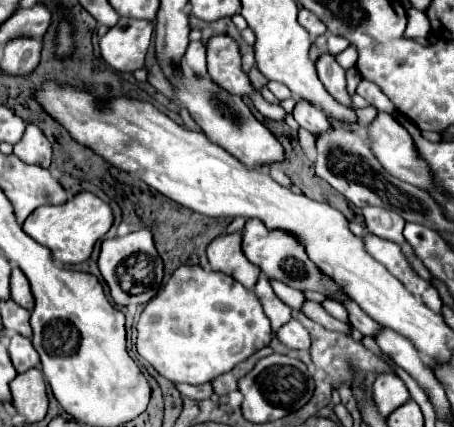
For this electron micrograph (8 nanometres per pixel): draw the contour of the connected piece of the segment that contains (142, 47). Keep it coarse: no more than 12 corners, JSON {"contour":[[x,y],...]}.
{"contour":[[121,17],[101,37],[117,71],[145,63],[153,23]]}

